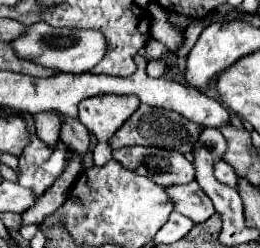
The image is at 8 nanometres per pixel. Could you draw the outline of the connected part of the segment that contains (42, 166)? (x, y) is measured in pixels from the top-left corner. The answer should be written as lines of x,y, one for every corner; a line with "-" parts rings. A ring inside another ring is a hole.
19,113
19,117
27,123
29,143
19,155
17,177
23,187
31,187
35,193
41,195
65,171
73,151
63,141
57,141
53,147
41,141
37,137
35,119
31,113

